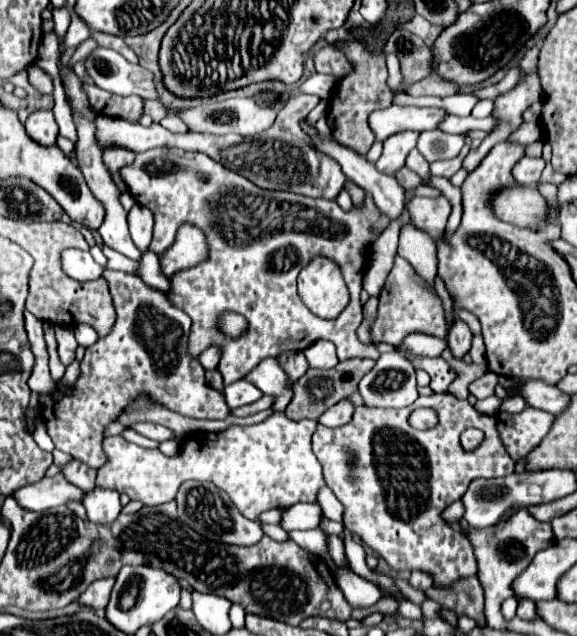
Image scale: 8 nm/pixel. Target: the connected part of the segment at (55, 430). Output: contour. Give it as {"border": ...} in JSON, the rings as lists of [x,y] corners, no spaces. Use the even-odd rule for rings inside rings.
{"border":[[[105,269],[103,277],[109,281],[117,311],[113,329],[87,347],[81,375],[73,385],[65,387],[57,383],[57,391],[39,395],[41,417],[55,449],[95,469],[107,463],[107,455],[101,449],[105,427],[117,421],[139,395],[147,395],[153,403],[185,417],[225,419],[229,415],[225,397],[205,383],[201,363],[189,355],[189,315],[175,307],[167,299],[167,293],[145,285],[137,275]]]}

